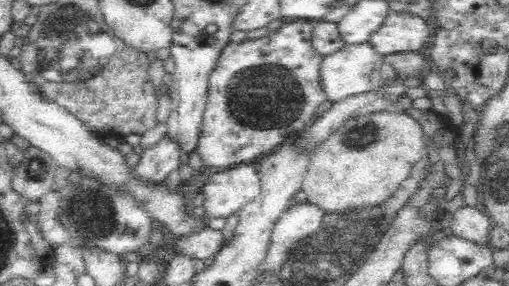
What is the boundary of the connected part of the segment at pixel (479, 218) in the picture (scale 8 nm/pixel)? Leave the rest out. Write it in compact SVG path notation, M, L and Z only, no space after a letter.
M465 204L454 212L451 229L454 235L464 239L485 243L489 238L489 217L481 207L472 207Z

